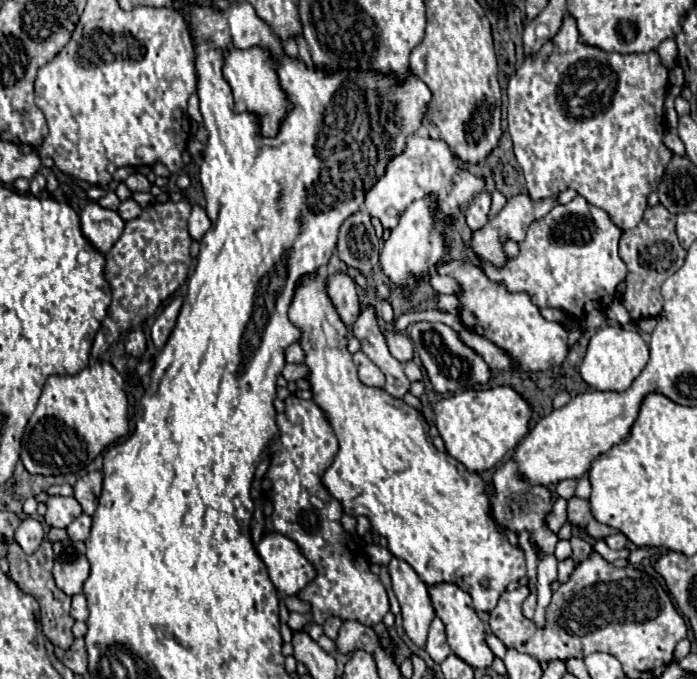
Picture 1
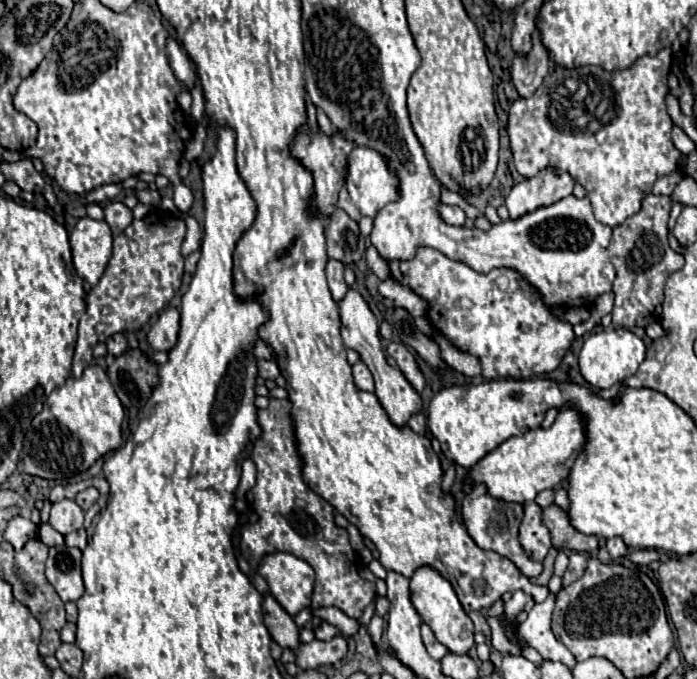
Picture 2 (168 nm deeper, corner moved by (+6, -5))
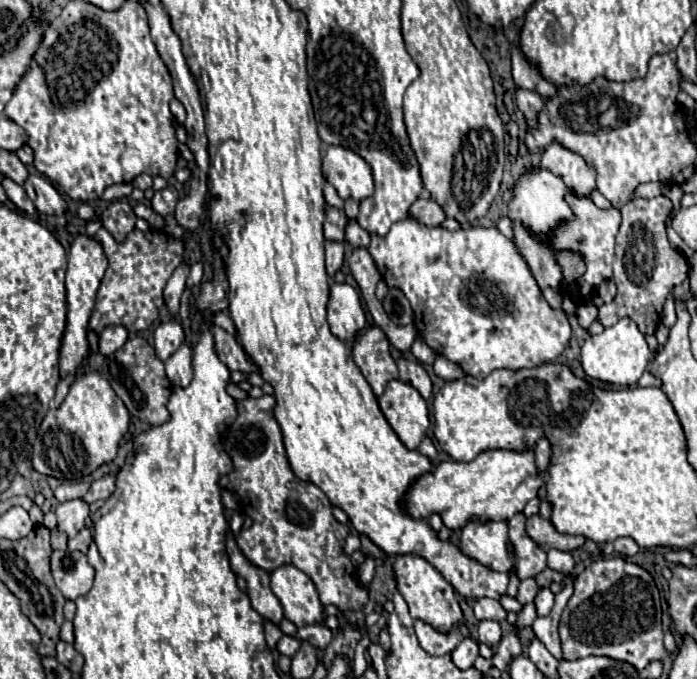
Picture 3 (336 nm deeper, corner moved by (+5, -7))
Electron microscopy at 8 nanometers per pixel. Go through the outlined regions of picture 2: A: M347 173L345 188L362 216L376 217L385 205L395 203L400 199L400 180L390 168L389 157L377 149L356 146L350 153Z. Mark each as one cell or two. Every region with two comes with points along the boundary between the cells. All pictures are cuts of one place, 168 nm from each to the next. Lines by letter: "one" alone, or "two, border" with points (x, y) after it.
A: one

